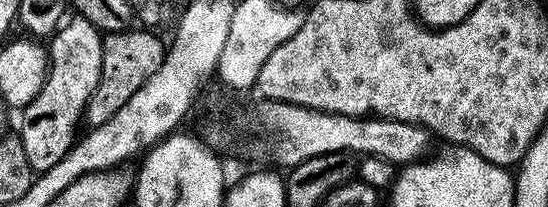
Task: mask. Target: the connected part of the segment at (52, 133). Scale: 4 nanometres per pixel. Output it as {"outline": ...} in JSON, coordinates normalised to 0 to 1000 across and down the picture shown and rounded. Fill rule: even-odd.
{"outline":[[[151,82],[130,87],[95,169],[97,208],[86,222],[89,343],[82,401],[64,483],[44,498],[46,536],[38,551],[35,662],[62,831],[100,812],[141,681],[141,604],[150,604],[159,483],[166,483],[166,444],[173,444],[188,329],[186,150]]]}

